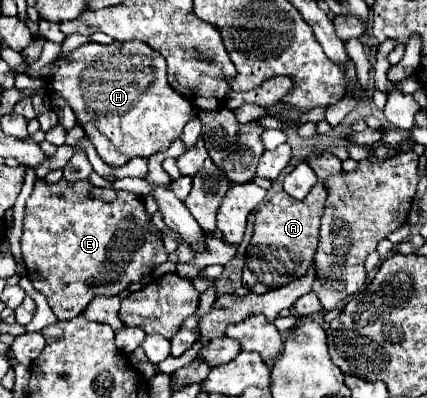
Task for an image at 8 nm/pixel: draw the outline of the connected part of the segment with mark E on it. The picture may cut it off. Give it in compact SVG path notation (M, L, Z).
M64 178L56 184L36 180L34 192L26 202L22 256L28 278L32 280L34 288L46 296L58 320L68 320L82 314L94 296L120 294L130 282L142 280L152 272L152 268L164 264L168 258L162 238L152 234L148 228L148 216L142 198L126 190L98 188L88 180L68 182Z

